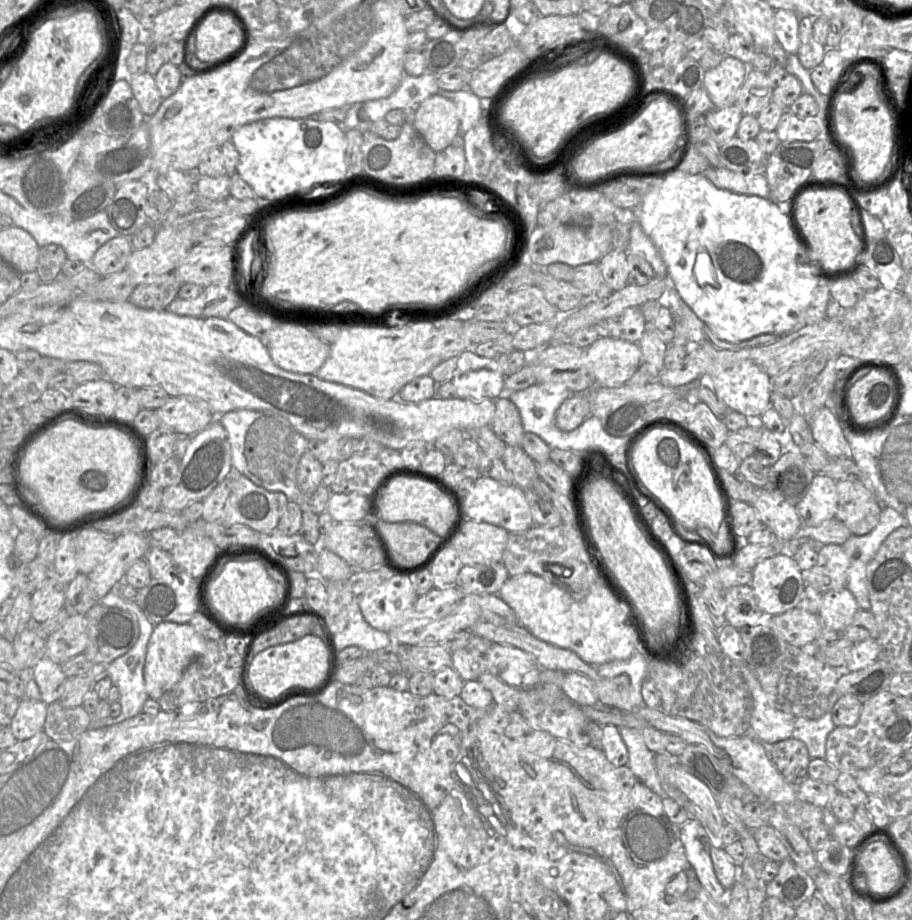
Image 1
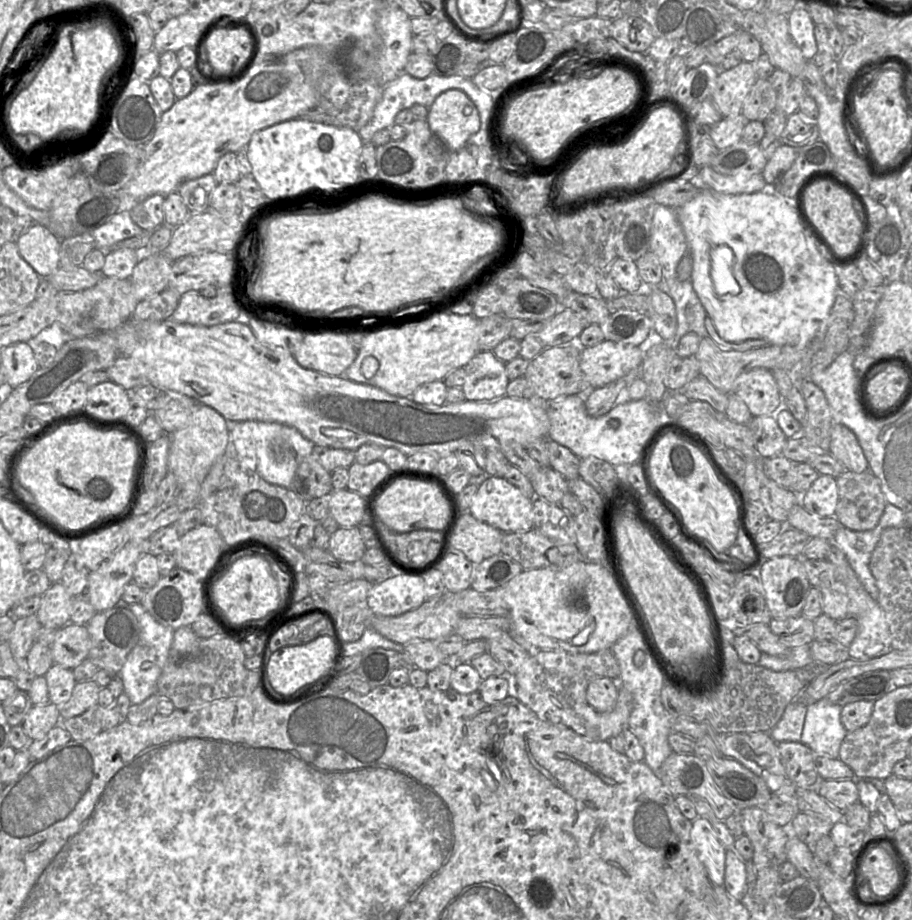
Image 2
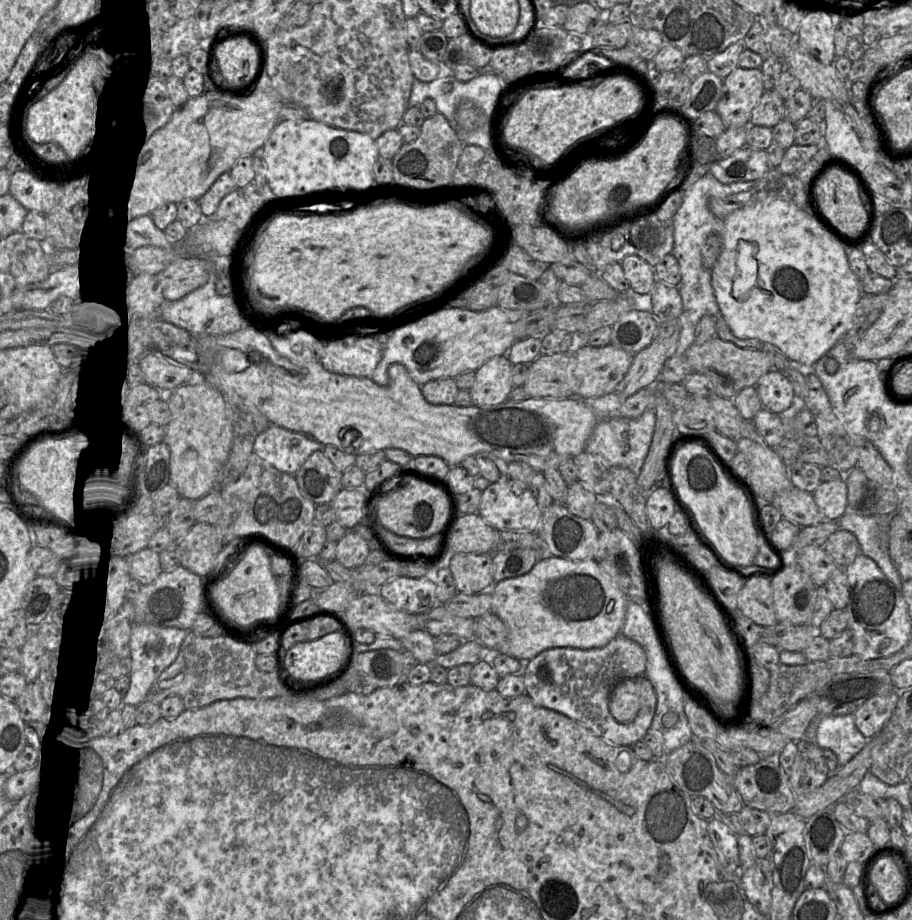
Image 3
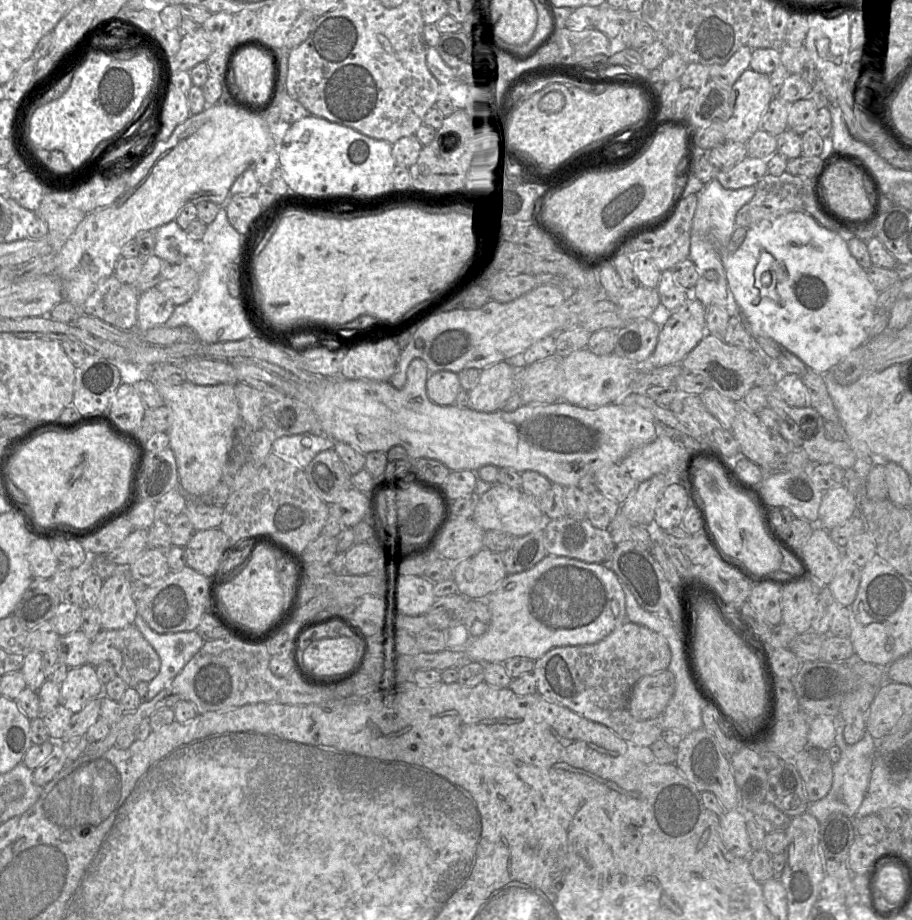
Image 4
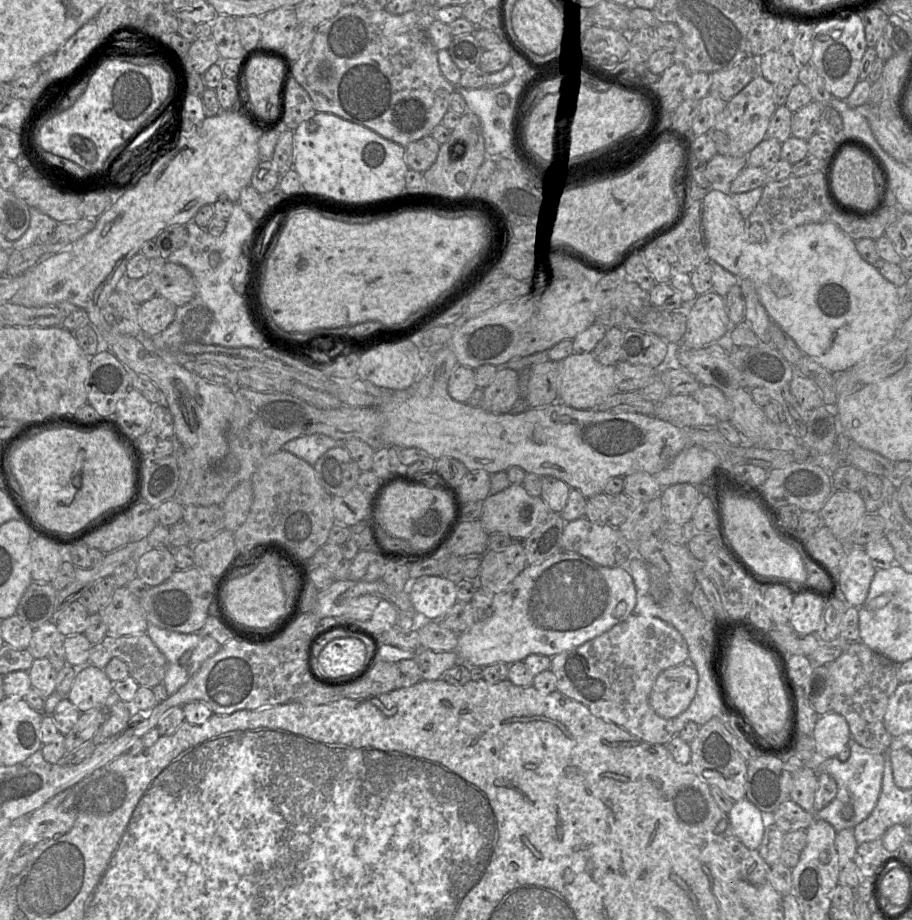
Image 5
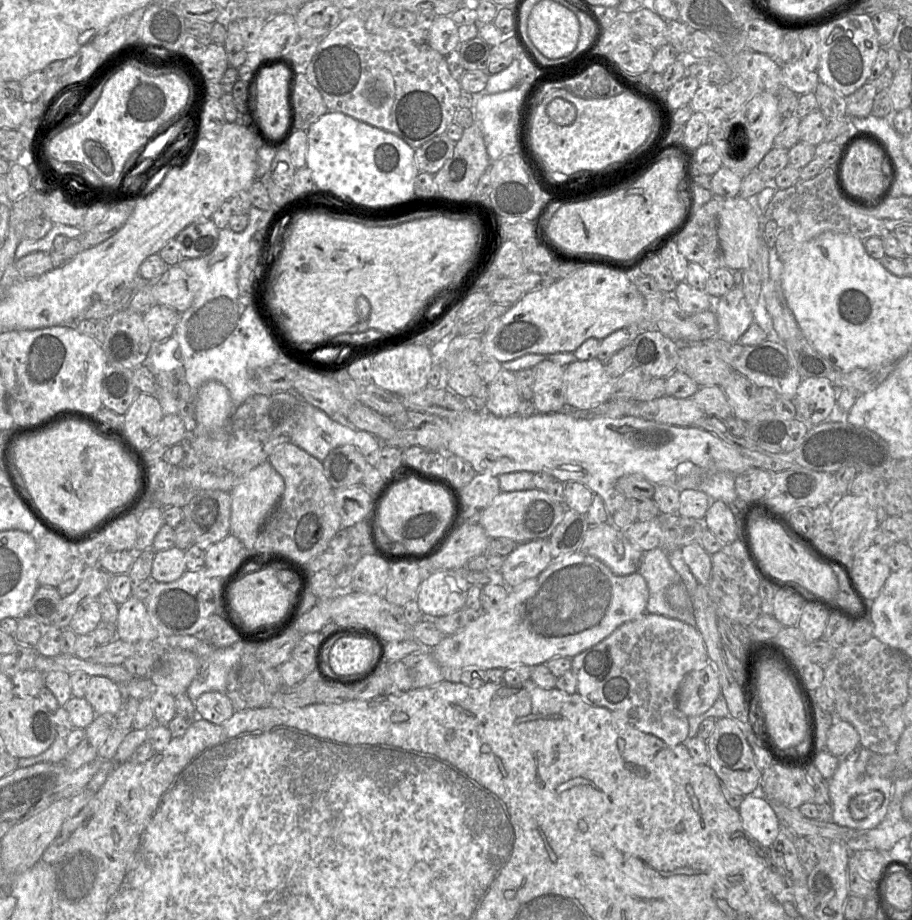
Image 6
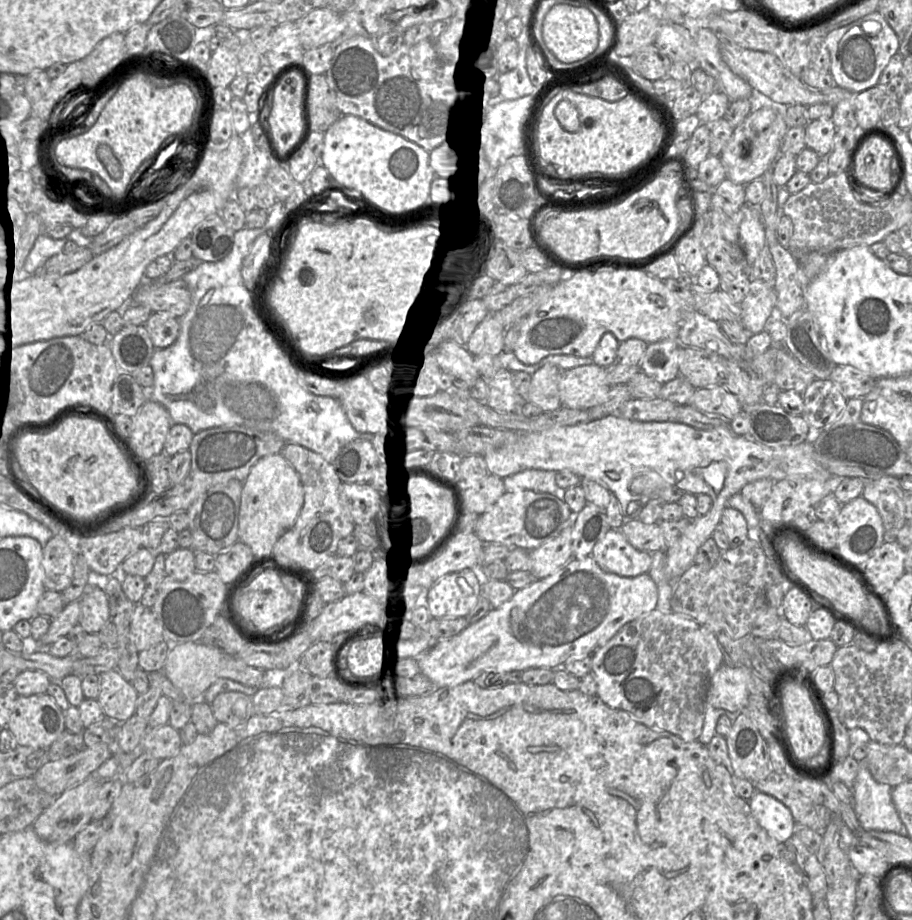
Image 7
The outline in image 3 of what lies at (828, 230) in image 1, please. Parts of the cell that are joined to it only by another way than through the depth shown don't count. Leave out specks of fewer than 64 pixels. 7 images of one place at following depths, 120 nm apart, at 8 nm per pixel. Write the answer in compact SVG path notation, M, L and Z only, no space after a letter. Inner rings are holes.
M833 163L816 185L823 213L842 232L856 235L865 225L868 209L858 176L841 163Z

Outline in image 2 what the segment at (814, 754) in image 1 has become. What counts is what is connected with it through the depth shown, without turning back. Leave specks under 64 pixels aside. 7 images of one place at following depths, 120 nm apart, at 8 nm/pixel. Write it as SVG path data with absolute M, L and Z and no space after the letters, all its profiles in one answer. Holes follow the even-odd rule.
M823 698L806 708L800 742L817 756L839 759L840 746L848 733L841 722L842 707Z

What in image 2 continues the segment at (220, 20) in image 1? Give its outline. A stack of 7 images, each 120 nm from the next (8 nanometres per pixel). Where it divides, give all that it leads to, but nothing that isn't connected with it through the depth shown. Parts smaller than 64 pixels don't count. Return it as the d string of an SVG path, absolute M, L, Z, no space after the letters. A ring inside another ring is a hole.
M217 29L207 38L205 50L217 72L237 78L250 64L253 43L245 29Z

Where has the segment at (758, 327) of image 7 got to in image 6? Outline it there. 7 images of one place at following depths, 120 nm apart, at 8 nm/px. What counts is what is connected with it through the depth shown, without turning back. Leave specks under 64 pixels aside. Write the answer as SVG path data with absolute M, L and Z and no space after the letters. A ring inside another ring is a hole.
M734 272L735 287L720 298L714 298L714 312L717 317L717 337L728 343L737 343L743 333L754 322L741 288L741 272Z

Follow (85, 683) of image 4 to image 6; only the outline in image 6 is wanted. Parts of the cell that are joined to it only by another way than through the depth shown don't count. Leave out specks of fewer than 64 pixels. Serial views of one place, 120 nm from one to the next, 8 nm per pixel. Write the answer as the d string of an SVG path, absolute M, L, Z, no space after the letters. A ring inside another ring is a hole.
M99 675L89 678L84 698L97 715L116 715L122 705L119 685L111 679Z

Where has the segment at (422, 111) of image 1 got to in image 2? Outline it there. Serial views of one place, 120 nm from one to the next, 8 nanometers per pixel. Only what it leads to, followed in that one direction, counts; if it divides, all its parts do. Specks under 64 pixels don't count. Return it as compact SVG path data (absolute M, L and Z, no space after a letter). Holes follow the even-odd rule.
M448 90L439 95L429 107L426 121L432 132L445 144L450 152L467 145L470 137L480 129L480 116L477 107L460 90Z

